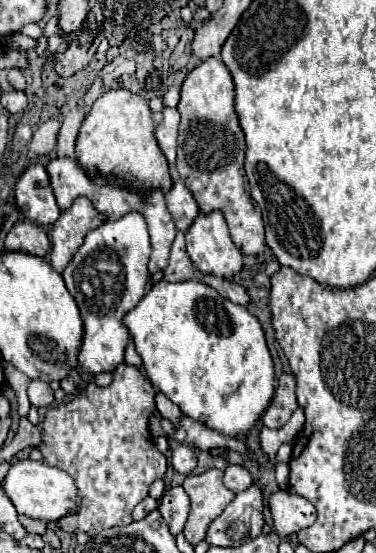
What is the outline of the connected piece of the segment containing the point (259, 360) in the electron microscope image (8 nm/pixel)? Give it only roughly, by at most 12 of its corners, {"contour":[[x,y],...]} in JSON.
{"contour":[[200,280],[124,316],[152,386],[242,436],[268,408],[260,322]]}

